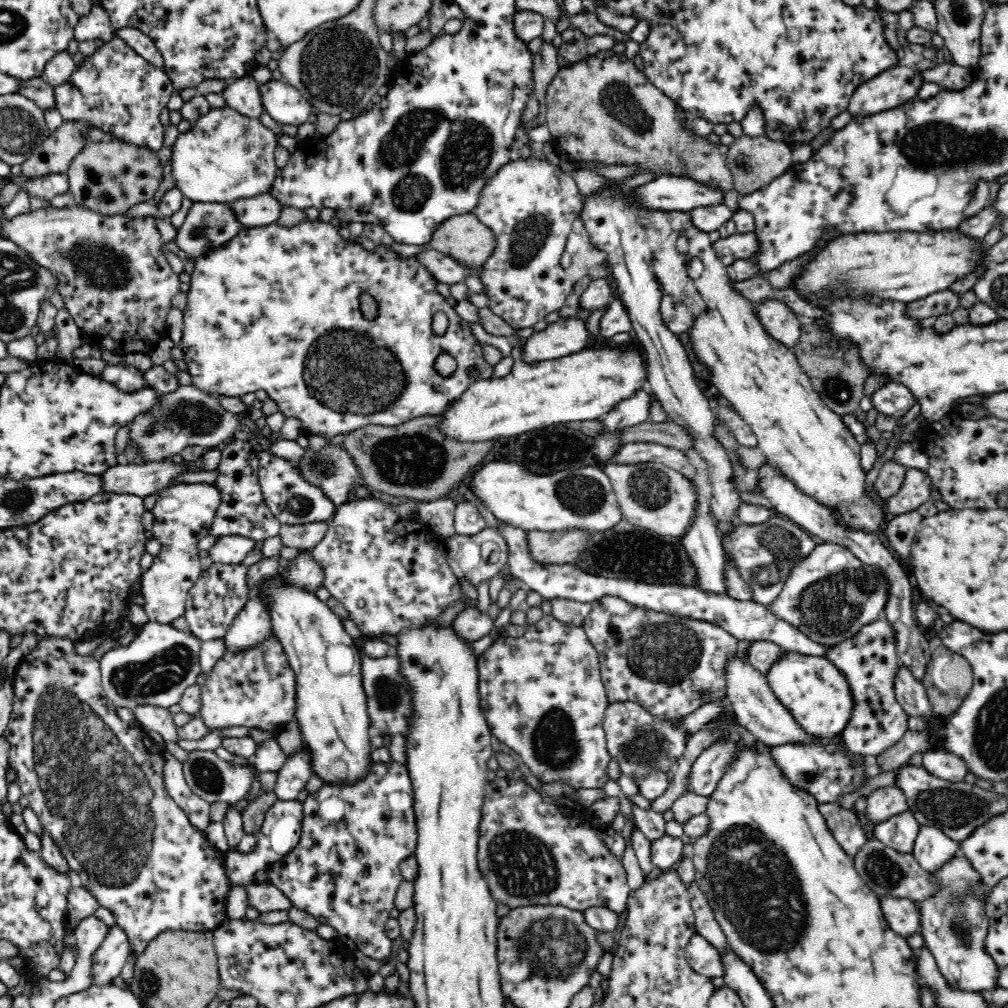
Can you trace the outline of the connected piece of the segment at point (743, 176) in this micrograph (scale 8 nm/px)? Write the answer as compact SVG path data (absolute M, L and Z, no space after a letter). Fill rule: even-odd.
M743 134L741 137L735 137L734 142L728 147L725 160L732 175L733 188L740 195L747 195L768 186L793 164L791 154L792 147L778 140L770 140L767 135L752 137Z

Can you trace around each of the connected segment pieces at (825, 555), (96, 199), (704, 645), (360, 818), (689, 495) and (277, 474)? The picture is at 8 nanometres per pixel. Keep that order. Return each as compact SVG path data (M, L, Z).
M824 542L792 567L782 592L767 607L810 640L828 647L848 640L865 624L876 621L886 600L888 579L883 572L864 564L846 547Z
M120 140L88 142L68 168L69 191L78 205L103 215L124 215L140 202L152 202L160 182L162 164L156 151Z
M604 596L600 600L596 600L591 603L591 611L588 616L583 620L580 625L587 634L588 640L594 645L594 648L599 654L599 663L601 670L601 679L606 687L606 694L608 702L624 702L632 701L643 705L648 712L651 712L654 716L657 716L664 722L676 723L679 718L694 712L696 708L700 708L702 704L706 702L712 702L712 700L720 700L720 698L726 698L726 671L724 671L724 664L726 664L726 656L730 654L737 654L738 639L734 638L729 632L726 632L723 628L718 627L714 623L710 623L706 620L696 620L686 617L672 616L668 613L656 612L654 610L648 610L646 608L634 606L626 600L619 598L618 596Z
M390 759L386 763L372 764L368 768L368 774L364 776L364 780L356 782L356 784L326 784L307 796L303 802L303 825L300 840L298 844L288 854L266 868L267 879L274 886L278 887L292 901L292 906L312 914L319 924L329 924L342 936L346 936L355 942L357 949L365 956L368 956L382 964L385 959L389 958L392 951L393 941L387 936L387 920L390 918L390 910L394 908L394 899L396 898L396 890L402 884L403 878L399 869L400 863L409 856L413 856L417 845L417 826L416 815L414 810L413 788L407 768Z
M611 462L604 468L621 508L621 515L629 524L660 534L660 536L683 537L686 535L695 518L697 500L696 487L690 479L686 479L680 471L669 468L662 462L642 462L640 464L614 464Z
M270 452L258 453L259 484L269 510L281 524L302 526L309 523L329 522L334 516L336 505L326 494L302 476L295 462L271 456Z

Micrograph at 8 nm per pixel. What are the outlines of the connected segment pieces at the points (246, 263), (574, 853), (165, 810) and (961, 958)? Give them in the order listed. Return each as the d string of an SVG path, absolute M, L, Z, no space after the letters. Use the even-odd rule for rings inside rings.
M307 220L293 227L280 226L277 222L259 227L241 227L240 232L232 240L224 242L218 248L212 248L208 254L194 260L195 267L190 275L190 288L187 292L187 307L183 310L183 335L178 345L185 354L184 361L188 365L192 384L214 396L240 397L248 392L264 390L269 398L276 402L279 411L283 412L286 419L298 418L302 422L302 431L308 437L328 436L331 439L338 434L346 436L368 424L391 427L426 415L438 416L448 408L448 404L456 402L472 384L473 379L468 375L470 369L477 368L482 372L484 379L490 379L494 372L493 366L486 361L482 343L474 337L469 323L438 292L439 280L424 268L417 256L398 258L398 254L394 254L391 246L386 244L378 246L374 252L368 252L360 243L350 243L349 240L344 239L338 233L338 226L334 222ZM360 292L368 292L378 302L378 318L368 320L362 316L358 304ZM436 312L445 312L449 320L443 335L437 335L432 329L432 316ZM442 352L447 352L456 360L456 370L449 376L443 376L434 367L434 361Z
M497 777L493 781L489 780L487 782L479 826L480 836L478 840L477 859L480 872L484 875L484 879L486 879L488 883L492 897L494 897L498 903L507 904L511 909L528 905L560 905L579 911L585 911L590 907L606 907L612 912L622 914L627 905L627 898L631 895L632 890L630 890L630 887L626 884L626 871L620 859L616 858L616 856L608 850L607 845L605 845L603 840L598 836L598 828L603 828L604 824L596 822L594 815L588 811L588 808L580 809L576 814L564 814L558 807L558 804L556 804L556 799L555 797L546 795L546 793L542 791L538 791L538 789L534 789L523 779Z
M44 636L38 638L36 646L28 656L23 656L12 675L12 689L14 689L14 704L12 706L10 722L7 724L4 737L10 743L9 768L16 772L16 782L29 802L31 808L43 824L43 830L53 838L59 846L68 868L74 870L82 880L84 888L94 895L102 907L108 909L116 919L118 927L124 929L130 940L131 950L135 960L140 958L142 951L148 944L168 930L184 930L185 932L205 932L218 929L227 919L227 896L231 890L230 879L224 869L223 852L206 839L204 831L194 827L189 821L184 809L168 794L164 784L164 748L150 738L148 732L141 729L134 722L124 722L116 712L114 703L109 702L103 684L101 683L101 666L99 660L91 655L75 655L74 646L78 643L69 638Z
M959 852L932 875L940 881L940 886L932 896L917 904L924 947L932 952L950 988L960 988L968 993L992 992L998 987L999 969L985 948L990 928L986 905L973 896L973 888L982 884L980 873L969 863L967 856Z

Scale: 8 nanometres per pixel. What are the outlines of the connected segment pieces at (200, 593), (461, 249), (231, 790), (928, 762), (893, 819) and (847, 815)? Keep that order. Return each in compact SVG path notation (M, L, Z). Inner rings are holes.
M215 562L201 572L198 582L192 586L185 606L185 618L191 633L202 642L222 638L234 617L249 602L250 591L246 585L247 566Z
M474 213L456 215L444 220L434 231L432 240L428 242L430 249L446 254L462 263L464 267L482 267L496 249L496 237Z
M213 750L188 751L188 756L183 762L183 775L190 790L209 803L226 802L230 805L242 806L254 780L252 772L257 772L260 776L260 772L251 760L247 765L230 763L218 757Z
M934 749L923 752L922 767L930 774L950 782L962 782L964 776L969 773L961 756L956 756L945 750Z
M906 810L891 816L884 822L878 822L874 826L873 832L875 838L882 844L898 852L910 854L913 852L920 826L921 824L916 820L916 817Z
M838 802L822 803L818 807L836 842L853 859L867 841L856 811L840 807Z

